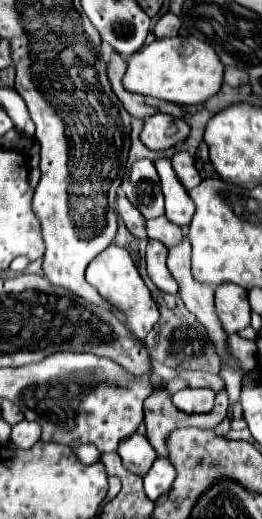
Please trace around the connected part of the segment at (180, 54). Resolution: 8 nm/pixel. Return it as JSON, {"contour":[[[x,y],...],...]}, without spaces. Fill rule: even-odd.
{"contour":[[[163,37],[141,47],[127,59],[123,87],[131,93],[175,101],[181,105],[199,105],[213,97],[223,83],[223,63],[211,45],[197,37]]]}

